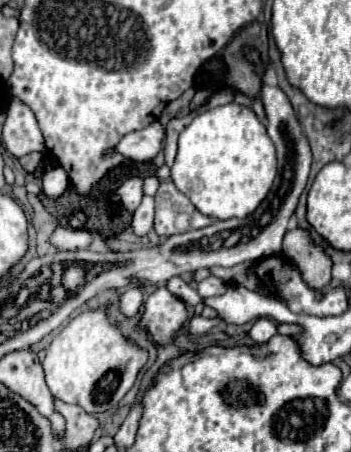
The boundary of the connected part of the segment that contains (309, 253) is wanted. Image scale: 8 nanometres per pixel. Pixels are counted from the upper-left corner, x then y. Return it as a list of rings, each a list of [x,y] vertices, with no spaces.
[[[287,230],[283,238],[283,254],[299,266],[303,280],[311,288],[321,290],[331,282],[331,258],[311,240],[309,230]]]

